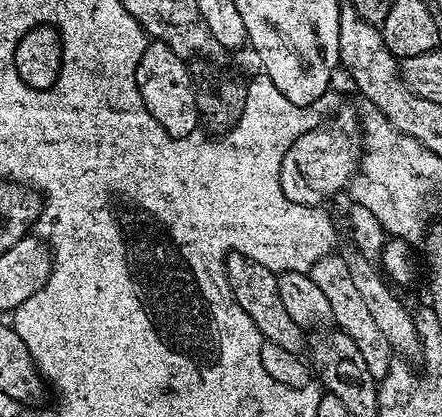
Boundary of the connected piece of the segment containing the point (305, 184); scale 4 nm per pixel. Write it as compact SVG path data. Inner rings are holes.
M353 110L337 112L338 117L338 159L334 159L334 151L330 148L330 139L325 135L321 126L313 126L312 130L301 132L285 151L284 160L280 167L280 186L293 203L306 206L325 204L329 195L345 188L350 183L358 168L360 158L360 143L354 134L359 134L360 127L356 122Z

